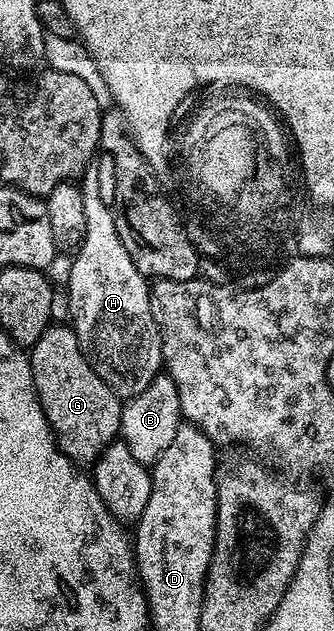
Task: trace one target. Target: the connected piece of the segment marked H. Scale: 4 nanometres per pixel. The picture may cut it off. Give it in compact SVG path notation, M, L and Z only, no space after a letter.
M88 168L81 175L81 189L85 200L85 240L74 255L75 263L69 267L69 282L65 287L71 301L70 325L73 327L81 352L89 360L93 372L105 380L105 384L121 400L140 394L161 372L163 345L159 325L153 320L151 311L151 287L148 279L133 264L121 236L117 232L114 209L103 199L103 182L95 168Z

